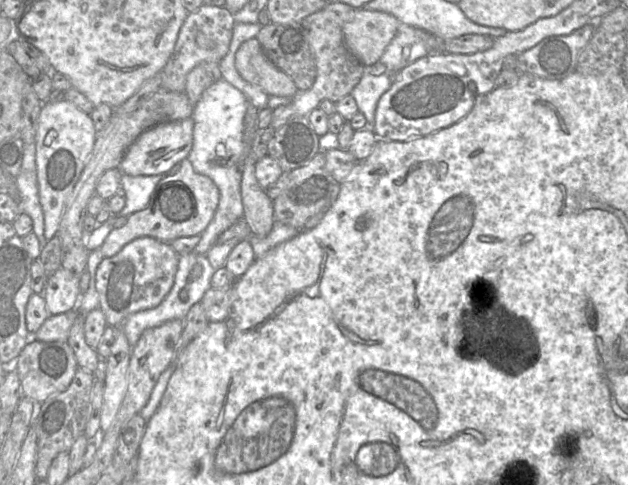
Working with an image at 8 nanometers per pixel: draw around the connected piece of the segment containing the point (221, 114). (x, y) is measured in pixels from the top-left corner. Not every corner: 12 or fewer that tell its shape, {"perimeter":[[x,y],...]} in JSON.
{"perimeter":[[225,79],[194,105],[193,169],[219,189],[192,252],[206,255],[244,216],[247,98]]}

